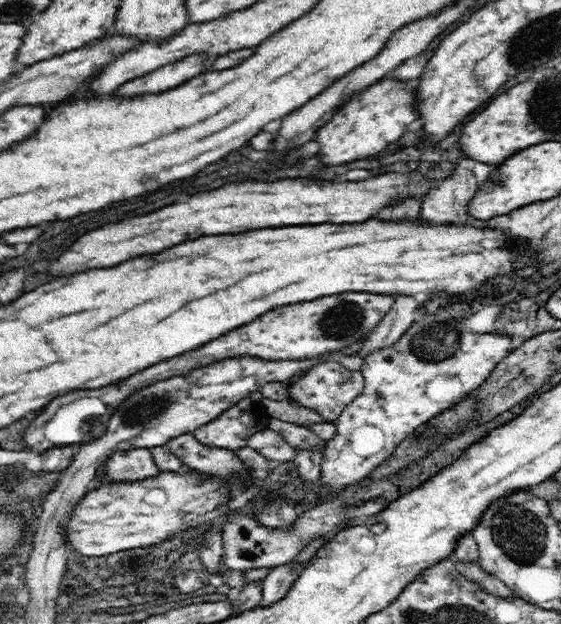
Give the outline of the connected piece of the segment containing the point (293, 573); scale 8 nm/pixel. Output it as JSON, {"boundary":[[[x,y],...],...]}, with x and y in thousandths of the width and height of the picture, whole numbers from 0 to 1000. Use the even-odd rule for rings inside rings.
{"boundary":[[[517,902],[487,910],[467,931],[463,971],[480,973],[504,960],[533,920]]]}

